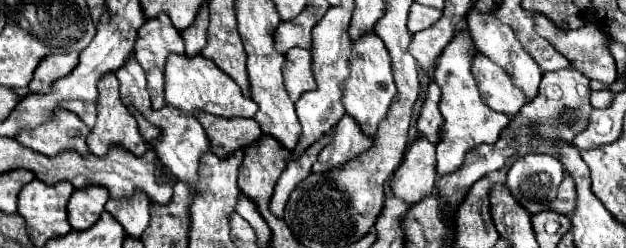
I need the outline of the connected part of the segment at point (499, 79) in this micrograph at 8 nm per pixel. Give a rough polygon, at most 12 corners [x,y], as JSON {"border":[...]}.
{"border":[[476,53],[472,75],[488,107],[516,115],[524,93],[508,73]]}

